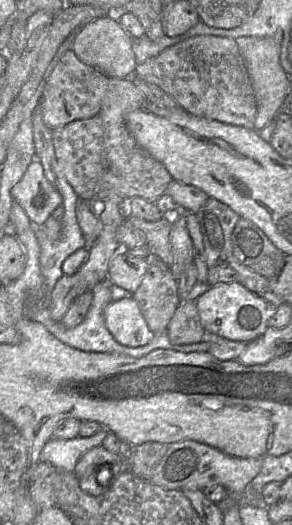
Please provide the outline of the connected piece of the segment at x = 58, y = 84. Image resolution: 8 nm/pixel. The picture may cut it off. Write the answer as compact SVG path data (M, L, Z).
M72 50L66 51L54 67L42 93L39 109L44 123L55 130L73 121L97 116L108 84L106 75L81 62Z

